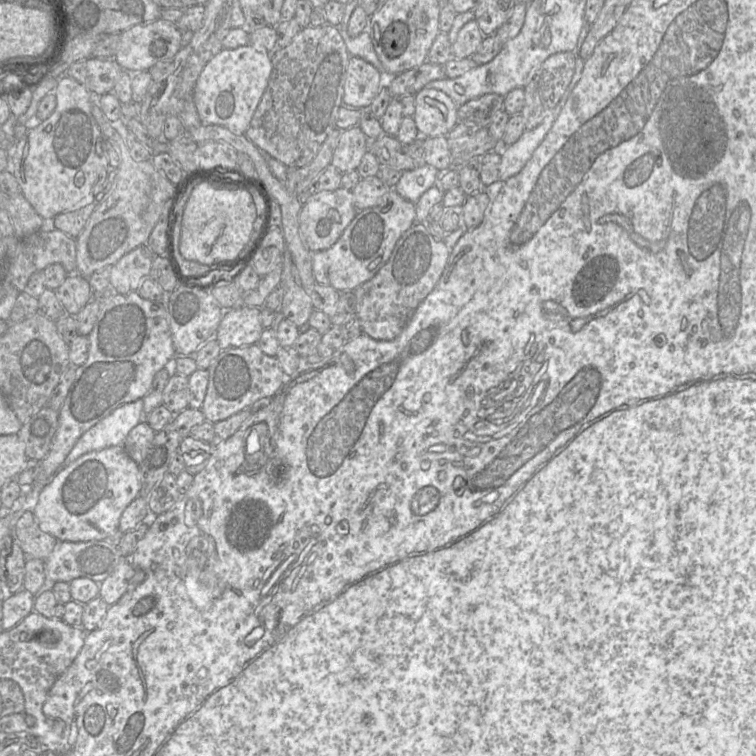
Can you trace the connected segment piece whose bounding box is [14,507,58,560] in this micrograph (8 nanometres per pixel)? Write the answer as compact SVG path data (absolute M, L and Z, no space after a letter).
M29 507L24 509L16 522L14 533L26 558L45 560L58 541L54 536L39 528L32 509Z

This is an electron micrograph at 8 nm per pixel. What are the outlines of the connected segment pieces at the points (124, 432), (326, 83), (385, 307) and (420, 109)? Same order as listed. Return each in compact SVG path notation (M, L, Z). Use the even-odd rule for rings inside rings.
M142 399L124 404L86 431L66 457L64 466L89 452L121 446L129 432L144 419L143 404Z
M328 23L302 28L288 46L270 53L272 72L269 82L245 135L265 155L278 160L287 168L302 168L313 161L325 139L337 129L336 120L343 103L351 55L338 27Z
M416 223L408 229L397 241L385 265L374 277L353 291L356 298L356 317L360 320L363 334L375 340L393 340L399 336L418 306L437 285L447 265L450 251L443 240L434 238L427 231L425 224Z
M424 88L415 95L415 113L412 116L423 137L447 136L458 124L458 105L446 93Z

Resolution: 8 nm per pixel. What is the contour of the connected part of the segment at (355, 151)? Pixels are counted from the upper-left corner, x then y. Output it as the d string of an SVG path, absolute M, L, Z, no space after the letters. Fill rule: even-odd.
M359 126L341 132L331 164L341 173L356 170L367 152L367 137Z

